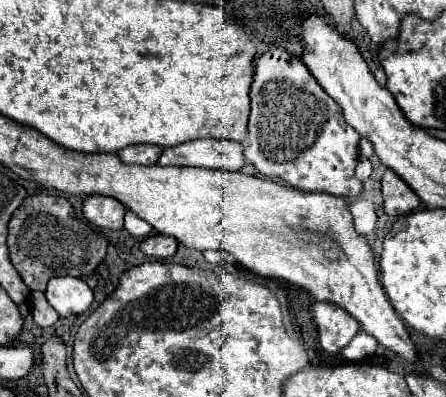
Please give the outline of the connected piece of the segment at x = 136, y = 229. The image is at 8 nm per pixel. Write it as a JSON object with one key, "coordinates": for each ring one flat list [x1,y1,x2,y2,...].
{"coordinates":[[131,211,125,213,125,229,135,237,147,237,153,231,153,227,147,221,143,221,141,217,137,217]]}

